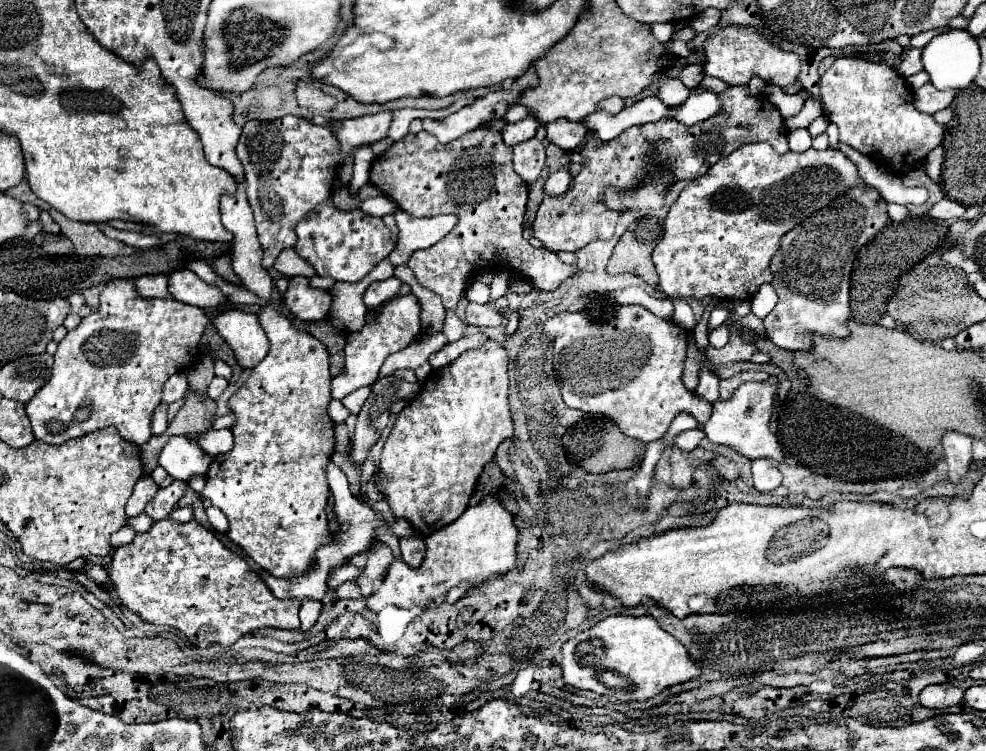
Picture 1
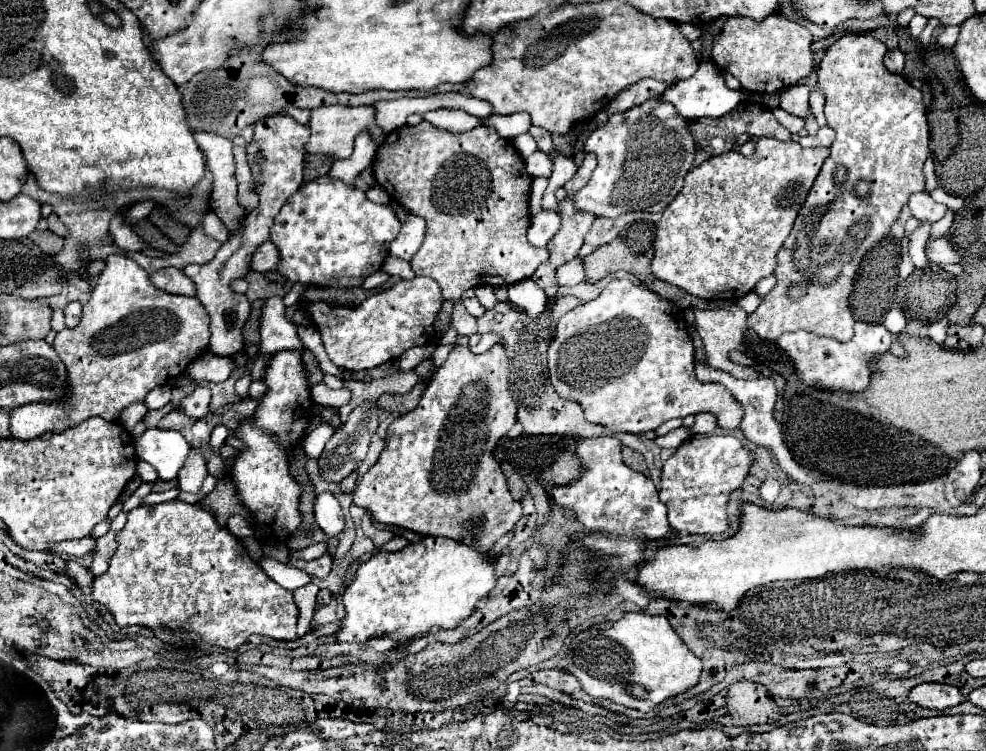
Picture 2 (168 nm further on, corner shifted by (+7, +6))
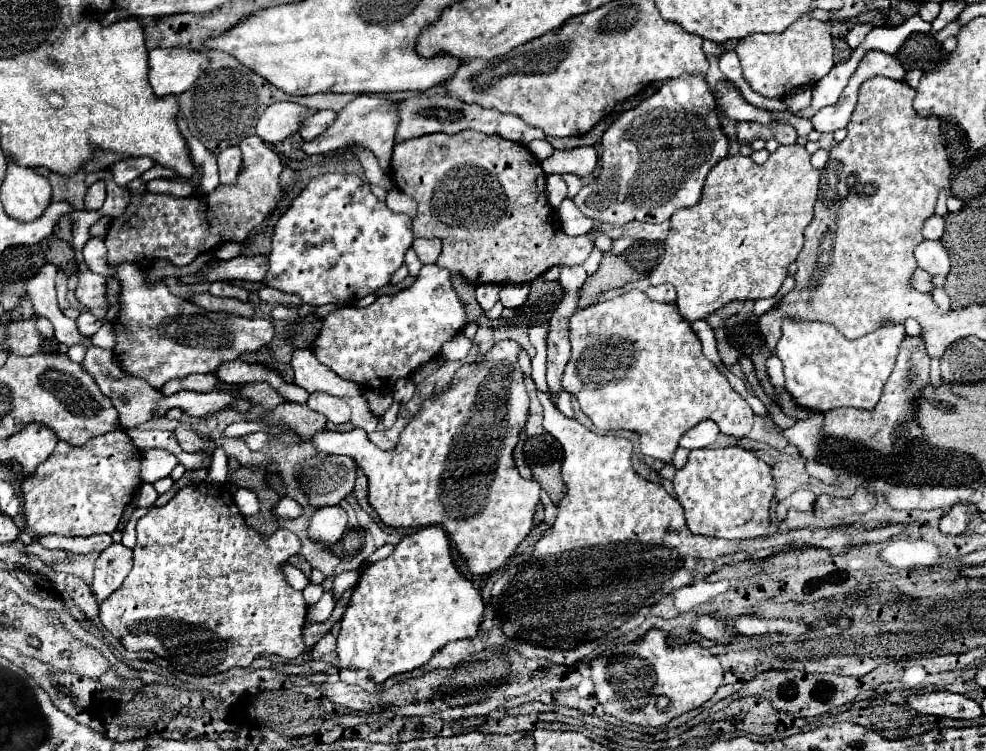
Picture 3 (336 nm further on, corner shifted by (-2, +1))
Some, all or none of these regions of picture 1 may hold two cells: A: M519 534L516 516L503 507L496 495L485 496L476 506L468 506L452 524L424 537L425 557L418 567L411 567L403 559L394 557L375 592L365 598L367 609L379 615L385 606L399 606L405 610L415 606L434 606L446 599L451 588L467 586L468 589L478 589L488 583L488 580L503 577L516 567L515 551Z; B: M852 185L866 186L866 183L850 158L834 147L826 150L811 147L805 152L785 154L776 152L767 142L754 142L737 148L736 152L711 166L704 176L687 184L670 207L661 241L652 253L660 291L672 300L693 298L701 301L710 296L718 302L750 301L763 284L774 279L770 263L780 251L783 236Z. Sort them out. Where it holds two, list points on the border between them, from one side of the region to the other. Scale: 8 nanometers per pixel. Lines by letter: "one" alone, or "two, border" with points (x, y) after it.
A: one
B: one

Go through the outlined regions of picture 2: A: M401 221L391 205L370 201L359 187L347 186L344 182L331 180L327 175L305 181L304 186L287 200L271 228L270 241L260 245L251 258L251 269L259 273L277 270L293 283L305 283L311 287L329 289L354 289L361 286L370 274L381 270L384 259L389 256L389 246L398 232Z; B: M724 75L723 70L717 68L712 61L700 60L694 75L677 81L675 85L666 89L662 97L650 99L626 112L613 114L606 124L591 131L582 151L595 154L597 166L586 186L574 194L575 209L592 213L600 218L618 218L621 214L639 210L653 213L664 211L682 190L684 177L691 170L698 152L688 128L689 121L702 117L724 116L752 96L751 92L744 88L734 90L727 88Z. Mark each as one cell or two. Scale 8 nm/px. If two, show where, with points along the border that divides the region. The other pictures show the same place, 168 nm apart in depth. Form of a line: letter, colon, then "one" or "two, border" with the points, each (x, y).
A: two, border (270, 241), (278, 250), (277, 269)
B: two, border (661, 97), (663, 101), (667, 102), (679, 115), (685, 117), (688, 121)

